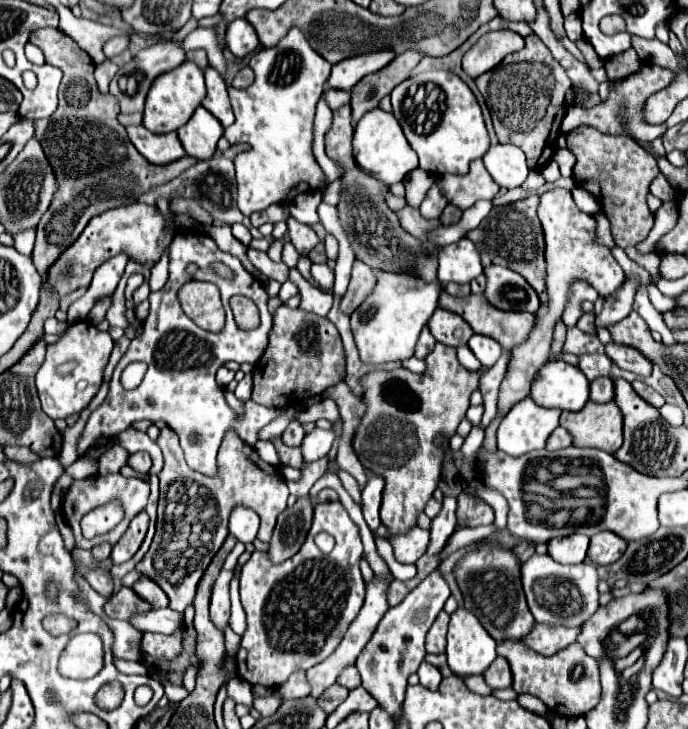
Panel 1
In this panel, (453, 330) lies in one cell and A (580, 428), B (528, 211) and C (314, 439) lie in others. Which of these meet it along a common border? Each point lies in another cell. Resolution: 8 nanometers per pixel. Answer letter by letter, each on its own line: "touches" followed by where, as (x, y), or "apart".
A: apart
B: apart
C: apart

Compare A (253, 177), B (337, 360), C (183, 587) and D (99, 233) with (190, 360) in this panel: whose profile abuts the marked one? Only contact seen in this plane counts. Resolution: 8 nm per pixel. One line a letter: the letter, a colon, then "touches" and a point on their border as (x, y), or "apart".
A: apart
B: touches (268, 339)
C: touches (216, 452)
D: touches (169, 243)

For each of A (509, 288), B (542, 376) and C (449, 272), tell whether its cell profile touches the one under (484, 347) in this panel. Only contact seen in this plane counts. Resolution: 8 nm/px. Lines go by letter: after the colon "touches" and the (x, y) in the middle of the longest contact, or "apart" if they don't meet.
A: apart
B: apart
C: apart

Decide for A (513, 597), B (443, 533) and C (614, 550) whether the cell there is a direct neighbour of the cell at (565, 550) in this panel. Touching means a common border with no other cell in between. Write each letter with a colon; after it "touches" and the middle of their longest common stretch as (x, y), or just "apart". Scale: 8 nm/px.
A: apart
B: apart
C: touches (587, 549)

